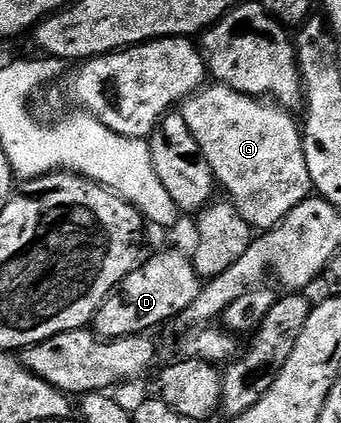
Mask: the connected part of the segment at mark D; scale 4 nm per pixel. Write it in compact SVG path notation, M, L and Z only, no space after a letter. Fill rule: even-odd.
M160 251L146 259L120 282L111 295L107 295L97 309L90 327L100 338L125 339L151 332L151 327L160 327L175 315L176 318L181 316L198 297L202 280L185 252L183 255L180 251Z

